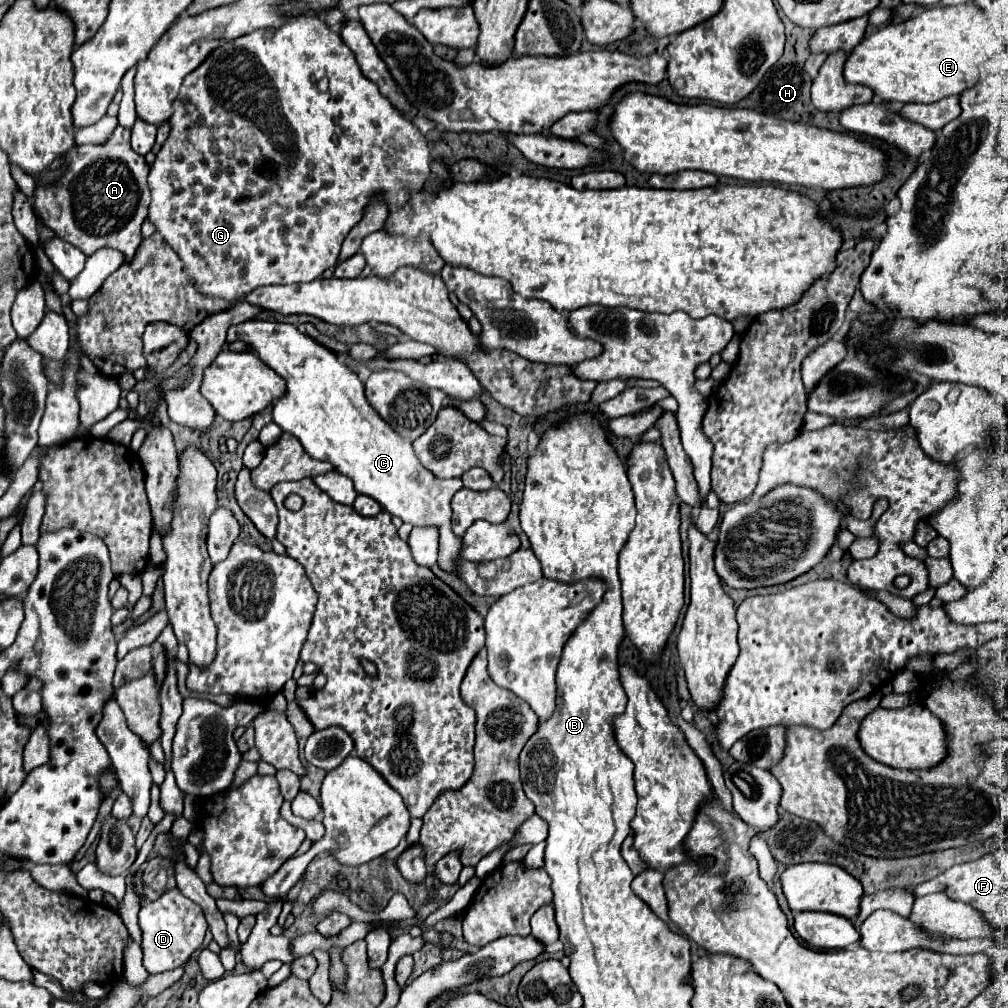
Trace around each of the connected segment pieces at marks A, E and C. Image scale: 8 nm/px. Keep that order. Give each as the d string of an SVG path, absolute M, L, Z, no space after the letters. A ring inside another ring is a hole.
M117 126L113 134L107 138L107 142L103 144L85 144L71 148L71 152L67 152L67 160L69 160L67 172L63 172L59 184L35 184L35 196L33 196L35 216L43 222L43 226L53 230L55 236L77 246L87 256L91 256L95 250L103 246L115 248L123 252L125 264L133 260L139 244L143 242L141 224L147 218L147 208L151 204L151 190L147 184L149 166L143 156L133 152L129 138L131 138L131 130Z
M931 6L903 24L877 30L853 48L845 62L845 80L869 86L887 102L937 102L973 88L979 64L1001 52L1003 46L979 6Z
M247 320L231 326L227 342L243 340L273 368L285 382L285 398L273 404L273 420L293 434L315 460L325 460L335 472L349 476L359 494L367 494L391 516L399 516L411 526L435 526L439 530L437 566L457 574L461 558L461 538L451 530L451 498L463 488L461 478L443 480L425 472L417 460L411 442L403 440L367 402L357 374L339 362L337 354L301 334L291 324ZM327 396L327 400L323 400Z

